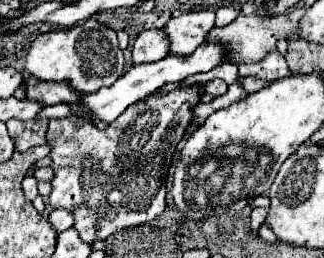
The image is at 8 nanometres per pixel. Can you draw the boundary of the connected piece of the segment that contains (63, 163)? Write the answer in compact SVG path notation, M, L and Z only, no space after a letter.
M182 86L174 92L132 104L106 130L82 124L80 120L50 122L46 134L46 142L52 146L50 168L54 170L50 204L54 210L62 208L74 214L74 228L84 242L106 240L120 230L148 224L164 212L166 174L172 154L192 120L190 108L196 106L200 94L196 86Z

